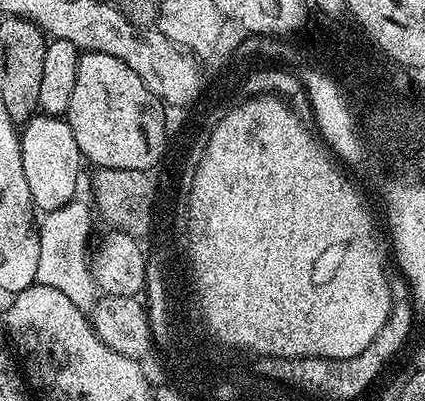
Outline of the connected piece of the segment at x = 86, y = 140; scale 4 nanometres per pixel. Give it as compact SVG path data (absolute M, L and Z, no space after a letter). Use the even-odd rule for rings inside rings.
M84 51L79 57L77 68L77 86L73 86L73 98L69 101L66 114L67 125L77 138L79 155L84 161L92 160L95 168L116 168L117 170L141 170L151 172L164 163L163 156L169 150L163 142L169 137L167 116L163 113L165 104L158 96L145 86L138 77L121 60L111 54Z

